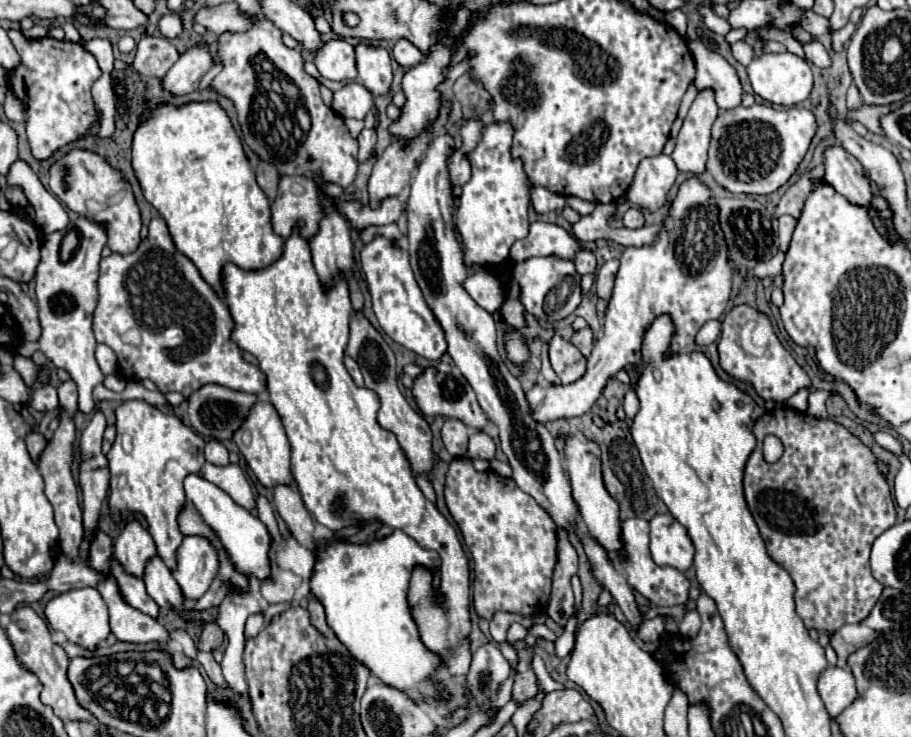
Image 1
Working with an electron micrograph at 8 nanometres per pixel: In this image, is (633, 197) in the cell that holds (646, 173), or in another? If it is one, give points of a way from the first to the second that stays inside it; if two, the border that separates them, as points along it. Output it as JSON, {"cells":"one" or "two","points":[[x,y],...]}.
{"cells":"one","points":[[639,181]]}

